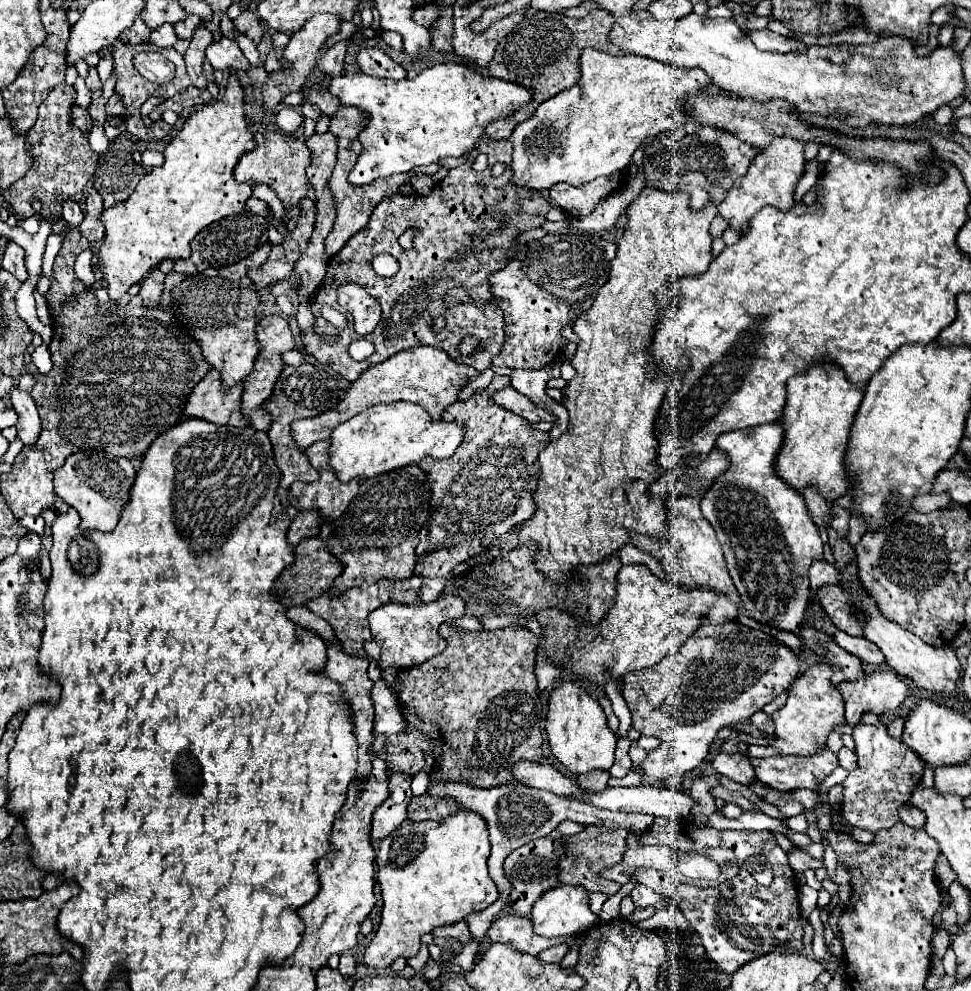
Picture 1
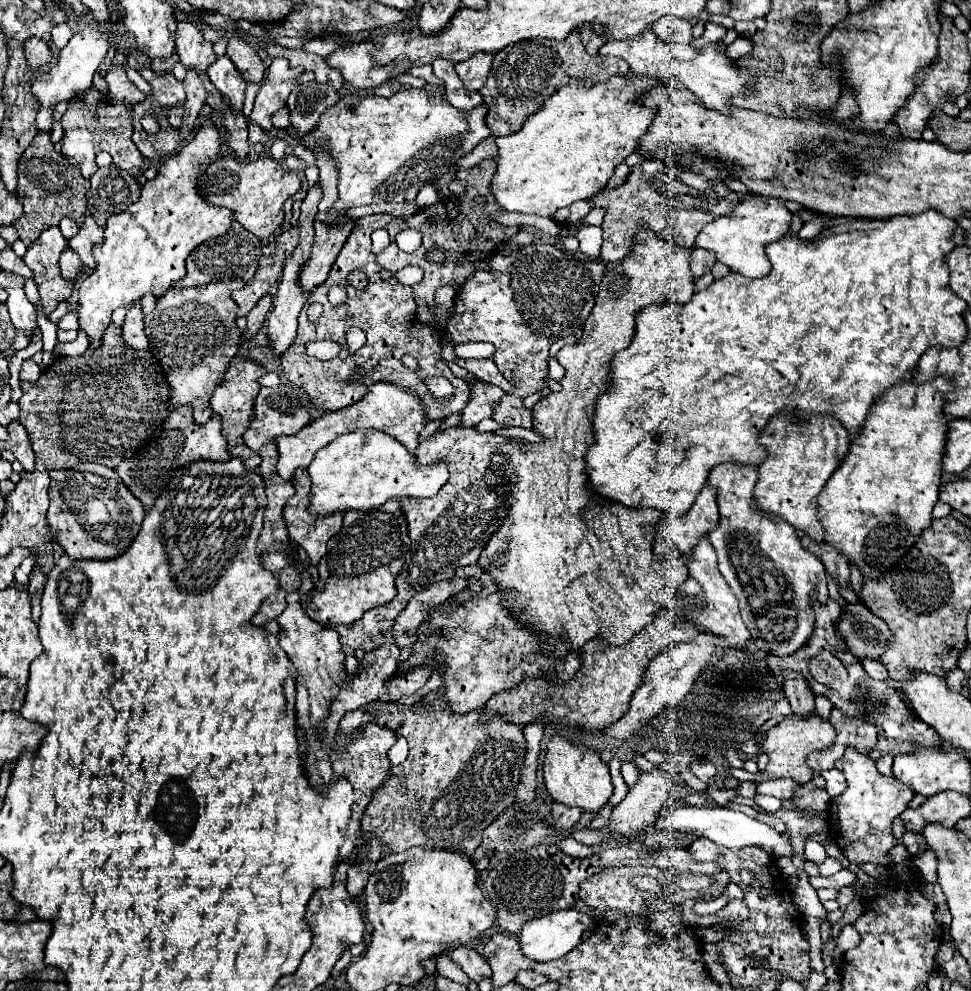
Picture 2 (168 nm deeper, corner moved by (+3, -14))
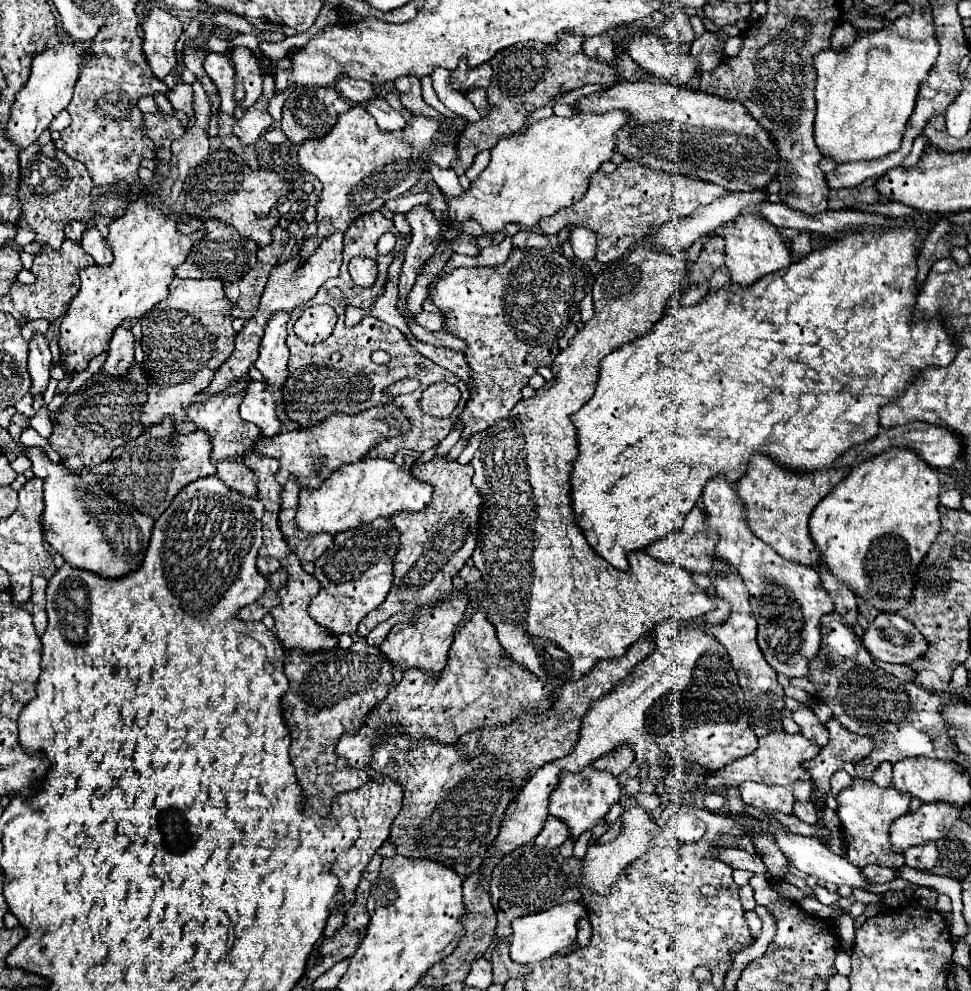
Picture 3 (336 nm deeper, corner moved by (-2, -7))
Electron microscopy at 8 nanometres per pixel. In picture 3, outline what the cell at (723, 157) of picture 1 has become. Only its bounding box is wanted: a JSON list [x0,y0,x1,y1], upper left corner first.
[539,159,729,263]

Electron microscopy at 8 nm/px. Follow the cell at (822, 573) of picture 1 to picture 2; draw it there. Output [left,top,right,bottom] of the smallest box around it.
[766,600,942,760]

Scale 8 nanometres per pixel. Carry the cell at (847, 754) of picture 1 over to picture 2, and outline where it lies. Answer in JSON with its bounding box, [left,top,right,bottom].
[822,768,846,798]

